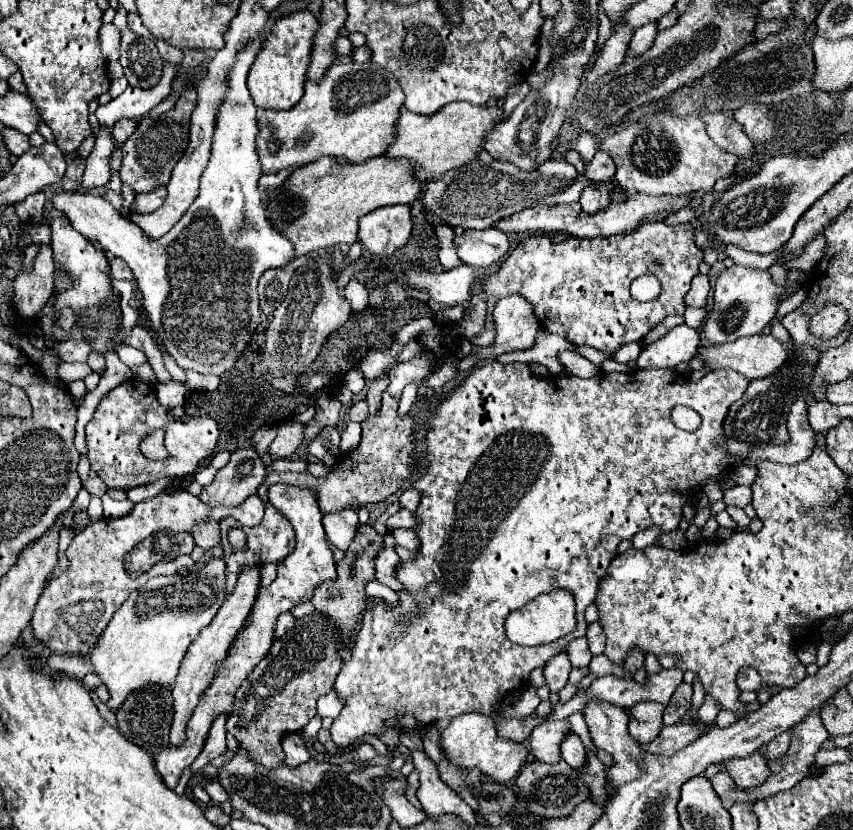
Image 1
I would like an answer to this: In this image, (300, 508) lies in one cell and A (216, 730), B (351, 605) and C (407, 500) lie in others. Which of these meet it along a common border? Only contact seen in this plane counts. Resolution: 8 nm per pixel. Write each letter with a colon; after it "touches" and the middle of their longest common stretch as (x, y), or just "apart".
A: touches (206, 736)
B: touches (324, 581)
C: apart

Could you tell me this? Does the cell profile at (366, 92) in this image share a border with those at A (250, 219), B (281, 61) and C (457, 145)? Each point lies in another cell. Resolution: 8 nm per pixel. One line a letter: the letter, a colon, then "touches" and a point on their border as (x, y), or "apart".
A: touches (255, 143)
B: touches (292, 106)
C: touches (395, 130)

